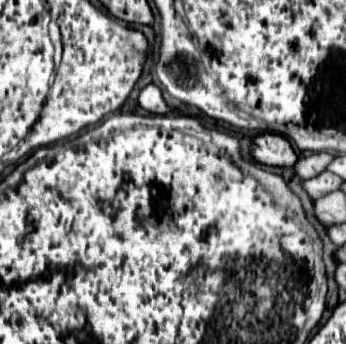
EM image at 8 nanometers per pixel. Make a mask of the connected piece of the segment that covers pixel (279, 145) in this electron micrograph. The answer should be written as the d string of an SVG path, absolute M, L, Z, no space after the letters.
M261 134L253 140L253 158L265 166L293 166L297 154L289 140L279 134Z

